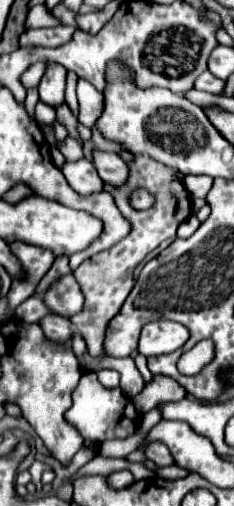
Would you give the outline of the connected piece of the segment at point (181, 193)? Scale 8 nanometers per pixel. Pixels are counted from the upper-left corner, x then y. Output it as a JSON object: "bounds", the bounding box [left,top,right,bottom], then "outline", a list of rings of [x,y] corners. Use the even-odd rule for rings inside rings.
{"bounds":[70,155,190,357],"outline":[[[136,155],[134,163],[130,163],[130,177],[128,183],[120,189],[114,189],[110,185],[104,185],[104,191],[110,191],[116,199],[118,209],[122,211],[122,215],[132,223],[132,231],[126,239],[122,239],[118,245],[114,245],[108,251],[102,251],[98,255],[94,255],[92,259],[84,261],[76,271],[76,279],[84,291],[86,297],[86,305],[84,311],[80,315],[74,315],[70,321],[74,325],[74,329],[84,337],[86,345],[88,345],[88,353],[92,357],[106,357],[108,353],[104,351],[104,335],[106,335],[106,327],[112,321],[112,317],[116,317],[128,297],[128,293],[134,287],[134,279],[132,279],[132,271],[134,267],[150,253],[154,251],[164,239],[176,237],[176,229],[182,221],[188,219],[190,215],[190,195],[184,187],[182,181],[176,179],[176,171],[170,167],[164,167],[162,163],[144,157],[144,155]],[[136,189],[146,189],[154,195],[154,205],[150,209],[144,211],[136,211],[130,205],[130,195]]]}

